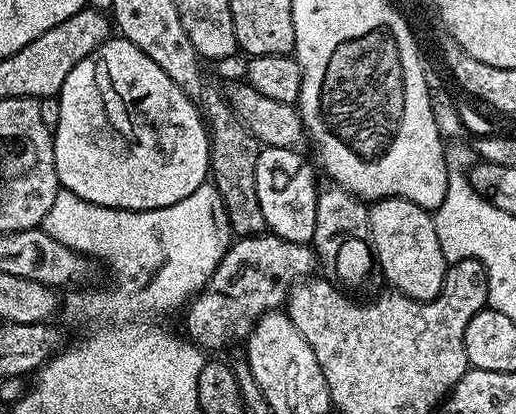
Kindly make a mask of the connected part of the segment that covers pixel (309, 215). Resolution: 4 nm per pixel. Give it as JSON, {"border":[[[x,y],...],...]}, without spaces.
{"border":[[[267,147],[261,149],[258,156],[258,204],[262,204],[262,216],[266,216],[266,224],[271,233],[285,238],[288,241],[311,243],[316,227],[316,192],[317,183],[312,183],[312,174],[304,167],[302,159],[296,155],[295,149],[283,150],[278,147]]]}

